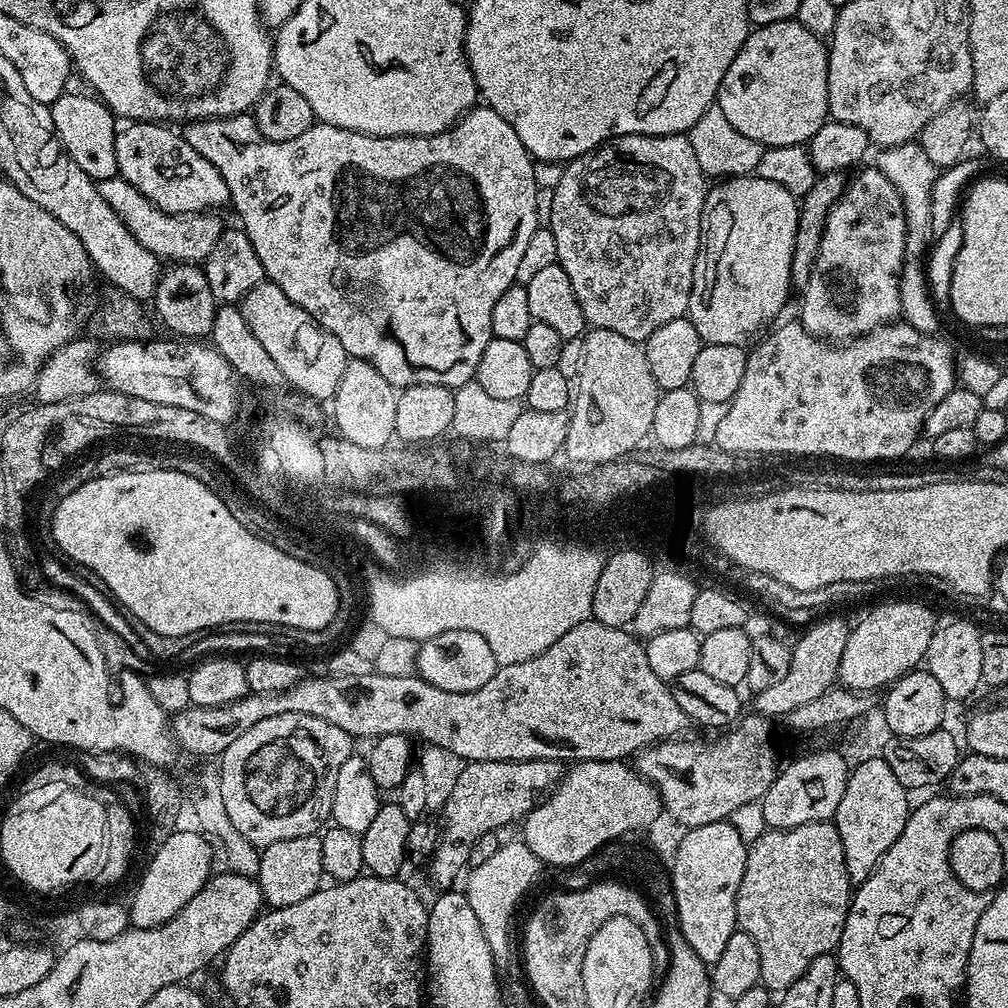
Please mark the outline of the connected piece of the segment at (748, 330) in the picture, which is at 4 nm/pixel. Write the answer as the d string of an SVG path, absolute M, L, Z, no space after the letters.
M755 174L729 176L713 184L716 185L713 188L711 185L704 197L701 246L694 266L687 319L694 322L694 330L698 330L704 344L744 346L759 328L767 329L777 319L775 316L788 300L788 292L793 291L791 258L798 234L800 205L790 190Z

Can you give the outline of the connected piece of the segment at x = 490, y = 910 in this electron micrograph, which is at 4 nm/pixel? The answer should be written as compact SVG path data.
M504 842L498 850L494 850L487 862L482 862L482 866L467 873L466 895L470 910L474 910L474 918L478 918L478 926L482 926L482 934L486 934L492 956L498 962L504 962L508 956L508 927L512 924L512 915L515 914L520 899L531 890L540 871L542 865L539 858L523 842Z

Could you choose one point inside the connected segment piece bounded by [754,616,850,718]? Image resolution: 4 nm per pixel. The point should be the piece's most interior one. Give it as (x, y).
(815, 663)

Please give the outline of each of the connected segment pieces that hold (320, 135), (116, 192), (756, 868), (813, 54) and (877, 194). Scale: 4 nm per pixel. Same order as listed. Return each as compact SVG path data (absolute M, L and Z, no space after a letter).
M477 106L469 110L460 119L459 124L455 124L446 132L439 132L433 136L371 136L370 134L362 134L354 130L344 130L338 126L315 122L301 137L289 141L270 141L261 134L256 125L255 115L243 112L237 116L220 116L216 120L193 120L185 123L182 128L182 135L186 142L190 142L190 146L194 146L194 150L198 150L198 154L202 154L202 158L206 158L206 162L210 162L216 167L218 174L222 174L228 187L231 207L236 207L236 212L240 215L241 222L239 221L239 223L242 225L243 232L250 238L254 252L258 254L258 260L262 262L265 277L271 283L277 284L282 290L282 294L286 294L286 298L290 298L290 302L294 302L294 306L302 306L302 310L306 310L306 314L313 316L321 328L325 328L334 338L338 338L351 359L368 360L370 366L374 366L374 370L378 370L378 374L382 374L382 378L386 378L386 382L390 382L393 388L397 390L403 390L410 386L446 386L453 390L460 390L463 384L469 383L471 385L475 381L478 362L482 362L482 350L486 350L488 343L494 339L491 328L494 306L497 305L498 298L501 298L506 290L516 284L516 275L522 253L525 252L530 237L534 235L534 230L538 227L535 214L537 187L534 170L536 164L531 154L526 150L526 146L522 146L522 138L518 138L518 134L514 134L514 126L510 126L510 122L506 122L506 118L502 118L502 114L498 114L493 108L487 106Z
M119 178L99 181L100 193L106 202L122 218L124 225L138 238L146 250L159 256L164 262L183 262L200 264L208 259L210 250L214 250L214 242L218 242L222 231L219 215L216 214L173 214L164 212L156 204L144 197L130 182Z
M819 820L818 822L810 822L809 824L794 826L793 828L765 830L759 838L749 843L748 857L746 858L746 874L742 874L742 886L738 886L736 923L739 931L750 934L750 938L754 938L754 946L758 946L760 984L767 988L769 993L784 993L790 986L794 986L794 982L798 982L798 978L802 978L802 974L806 974L806 966L810 966L810 962L814 962L814 958L818 958L827 952L835 953L836 947L840 945L840 939L842 938L842 926L846 926L846 914L848 913L848 908L852 905L853 891L854 885L846 870L842 838L838 838L838 830L832 820Z
M796 20L770 22L769 24L753 27L751 31L749 31L742 50L738 50L734 62L730 62L730 70L726 70L726 78L722 78L720 89L716 95L715 107L720 108L722 114L726 114L726 119L730 122L730 126L734 126L734 130L739 130L741 134L746 134L746 138L754 138L754 142L764 145L765 149L777 148L778 146L790 146L791 144L807 145L811 137L817 134L819 128L829 119L828 48L826 47L825 41L821 39L821 37L810 34L810 30L806 30L806 26L802 26Z
M861 167L856 177L847 181L843 195L840 196L827 218L826 230L822 234L822 242L818 249L817 261L814 262L813 273L810 274L810 282L802 292L804 301L800 304L799 323L811 336L819 336L820 339L829 342L847 342L857 339L861 336L867 336L874 329L882 327L883 324L891 324L901 315L900 308L900 272L904 269L904 251L906 250L906 238L908 237L908 223L904 217L904 203L898 194L898 190L894 186L894 182L890 182L890 178L886 178L886 174L880 172L879 167L872 168Z

